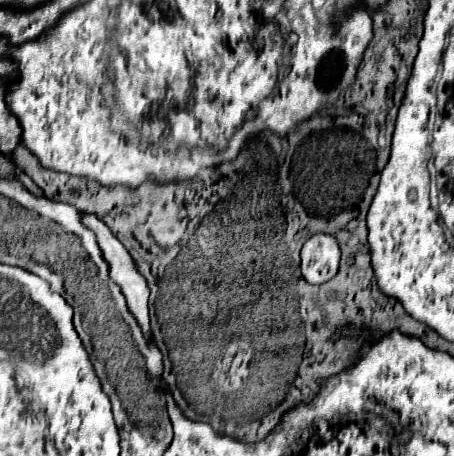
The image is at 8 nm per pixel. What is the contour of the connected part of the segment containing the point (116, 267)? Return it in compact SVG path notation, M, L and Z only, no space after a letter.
M80 211L78 215L80 215L80 221L82 221L88 229L94 231L96 241L98 241L98 247L100 247L100 251L102 251L102 257L104 257L104 261L106 261L108 267L110 267L110 279L120 287L122 295L126 297L128 311L130 311L130 313L134 315L134 319L138 321L140 329L144 331L144 337L154 341L154 337L152 337L152 329L150 329L150 317L148 317L148 295L150 295L150 291L148 291L146 279L142 277L142 273L140 273L138 267L136 267L134 259L130 257L130 253L126 251L126 247L116 239L116 235L108 229L108 225L106 225L102 219L98 219L98 217L92 215L92 213L84 213L84 211Z

